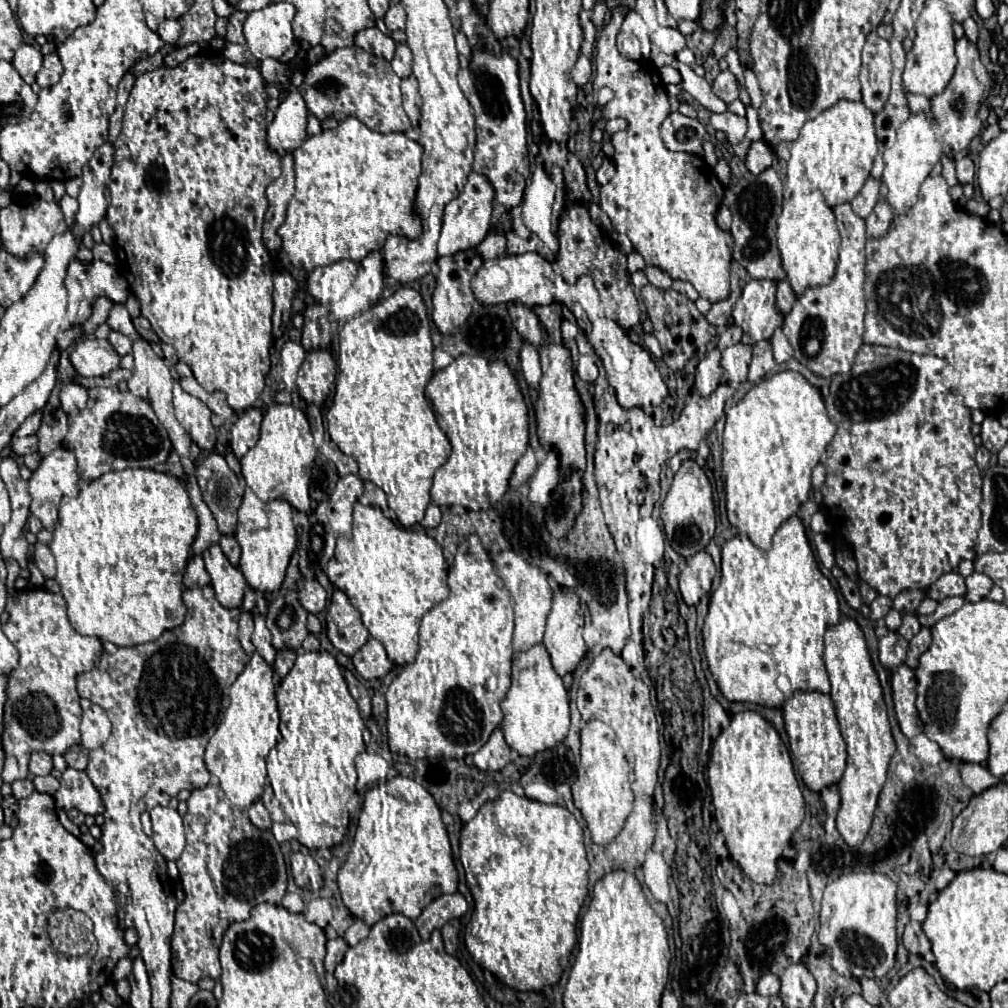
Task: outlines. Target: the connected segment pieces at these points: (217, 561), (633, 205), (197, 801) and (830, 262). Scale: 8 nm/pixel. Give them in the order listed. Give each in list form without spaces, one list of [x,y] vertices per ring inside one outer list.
[[[218,543],[210,545],[202,553],[202,559],[206,563],[206,571],[212,577],[212,587],[216,591],[216,599],[224,607],[240,607],[244,587],[246,587],[246,579],[240,573],[240,569],[228,561],[228,557],[224,555],[224,551]]]
[[[620,7],[614,11],[612,21],[604,27],[600,33],[600,39],[596,43],[596,79],[592,86],[598,92],[604,85],[615,88],[616,96],[620,97],[619,103],[606,104],[602,108],[603,114],[615,114],[618,110],[626,114],[628,127],[624,131],[618,131],[610,137],[611,143],[616,149],[613,155],[616,165],[616,175],[600,187],[600,209],[610,217],[614,229],[622,227],[632,241],[634,249],[644,257],[646,265],[660,267],[666,271],[672,279],[690,281],[694,289],[700,293],[700,297],[708,299],[710,303],[726,299],[730,293],[730,263],[732,263],[732,235],[722,231],[716,225],[716,211],[724,197],[724,187],[714,175],[714,169],[704,163],[702,157],[690,155],[690,153],[672,153],[664,147],[660,139],[660,125],[670,113],[668,95],[664,89],[664,83],[660,81],[654,65],[650,61],[628,61],[624,59],[616,49],[616,33],[622,25],[622,19],[626,17],[626,9]]]
[[[214,783],[194,789],[188,799],[188,811],[184,815],[186,829],[186,849],[182,857],[176,861],[180,869],[180,881],[184,885],[186,899],[178,905],[176,911],[176,927],[172,935],[172,971],[176,977],[184,981],[200,981],[204,977],[218,979],[220,977],[220,961],[218,951],[224,939],[226,929],[234,921],[246,921],[250,917],[252,907],[258,903],[278,905],[286,895],[286,865],[280,851],[280,845],[272,837],[270,831],[258,831],[250,819],[246,819],[244,811],[234,811],[222,795],[222,789]]]
[[[812,191],[802,197],[792,197],[784,203],[784,211],[778,217],[778,249],[782,257],[782,267],[788,275],[794,295],[802,295],[802,291],[810,287],[822,287],[830,283],[838,263],[838,227],[832,209],[826,205],[820,191]]]

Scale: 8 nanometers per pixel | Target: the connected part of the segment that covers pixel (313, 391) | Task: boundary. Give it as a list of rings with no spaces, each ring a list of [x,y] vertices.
[[[310,351],[298,371],[298,393],[306,405],[322,407],[334,387],[336,363],[328,351]]]

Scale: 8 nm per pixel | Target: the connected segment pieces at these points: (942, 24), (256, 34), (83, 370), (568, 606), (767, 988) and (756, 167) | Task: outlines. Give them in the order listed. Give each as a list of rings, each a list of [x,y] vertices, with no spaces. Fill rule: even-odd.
[[[928,1],[920,17],[916,19],[916,37],[914,47],[906,57],[904,67],[904,91],[906,93],[918,93],[928,99],[934,95],[940,95],[946,85],[950,83],[954,69],[956,69],[956,55],[954,55],[954,31],[952,31],[952,19],[944,7],[942,1]]]
[[[272,3],[248,15],[248,19],[244,21],[244,35],[250,53],[258,61],[266,57],[282,57],[294,43],[294,13],[296,11],[290,3]]]
[[[96,337],[80,343],[72,351],[70,361],[80,377],[104,377],[120,367],[120,355],[114,351],[110,341]]]
[[[568,589],[556,591],[552,611],[550,611],[548,623],[546,623],[544,647],[548,649],[548,655],[552,659],[552,667],[560,677],[564,677],[566,673],[574,673],[574,669],[578,667],[578,663],[586,655],[586,643],[582,639],[582,627],[584,627],[584,613],[580,611],[578,597]]]
[[[764,975],[758,985],[756,985],[756,993],[764,995],[764,997],[772,997],[772,995],[778,995],[780,991],[780,979],[776,975]]]
[[[756,141],[750,145],[750,151],[746,155],[746,167],[750,169],[752,175],[760,175],[774,163],[776,163],[774,149],[766,141]]]

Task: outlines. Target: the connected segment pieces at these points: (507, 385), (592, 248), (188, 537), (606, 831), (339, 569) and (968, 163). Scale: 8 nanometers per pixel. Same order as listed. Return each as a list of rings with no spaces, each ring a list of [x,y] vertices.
[[[460,355],[448,367],[434,373],[426,385],[426,395],[432,401],[438,423],[452,445],[448,461],[434,475],[432,501],[440,507],[462,505],[474,511],[480,511],[486,505],[494,505],[508,491],[508,479],[514,471],[514,465],[528,447],[528,409],[518,381],[504,361],[488,361],[480,355]]]
[[[580,205],[568,207],[560,217],[560,251],[556,257],[556,263],[560,265],[562,277],[568,285],[574,285],[582,275],[590,275],[594,279],[594,287],[600,293],[600,303],[604,309],[604,315],[608,319],[614,319],[624,331],[630,331],[640,323],[640,307],[636,301],[636,295],[632,291],[630,273],[626,269],[626,255],[614,247],[614,243],[592,223],[588,209]]]
[[[124,469],[124,471],[110,471],[86,485],[82,485],[78,497],[64,497],[60,503],[60,521],[56,523],[56,531],[54,531],[54,539],[50,543],[50,551],[56,559],[56,581],[62,589],[62,595],[66,599],[68,605],[68,619],[70,625],[80,633],[80,635],[88,635],[88,637],[98,637],[102,641],[110,641],[118,647],[134,647],[140,643],[150,643],[156,641],[164,631],[180,627],[184,623],[186,617],[186,607],[182,603],[182,575],[190,557],[190,547],[194,543],[196,531],[198,531],[198,519],[196,519],[196,511],[190,503],[188,491],[186,487],[180,485],[182,481],[176,479],[174,475],[166,475],[166,473],[158,473],[154,469]]]
[[[596,719],[586,723],[580,731],[580,737],[582,737],[582,749],[580,749],[582,761],[578,769],[578,779],[572,785],[574,805],[586,819],[592,841],[596,845],[606,847],[622,831],[634,807],[634,793],[628,781],[628,763],[622,747],[614,737],[614,731],[610,731],[610,727],[606,727],[604,723],[598,723]]]
[[[356,503],[354,505],[352,539],[346,541],[346,539],[338,537],[336,553],[328,563],[326,575],[336,589],[340,589],[348,595],[350,603],[362,615],[364,627],[370,631],[370,635],[374,639],[378,639],[384,645],[384,649],[388,653],[388,659],[394,665],[400,665],[400,667],[408,665],[408,663],[414,663],[416,653],[418,653],[418,625],[420,625],[420,619],[436,603],[440,603],[448,595],[448,583],[446,583],[448,565],[444,561],[442,549],[436,543],[436,539],[426,535],[426,533],[404,529],[404,527],[392,523],[390,519],[386,519],[382,515],[382,511],[378,507]]]
[[[962,157],[962,159],[956,159],[956,177],[960,181],[960,185],[966,185],[966,183],[972,183],[974,181],[974,163],[970,157]]]

